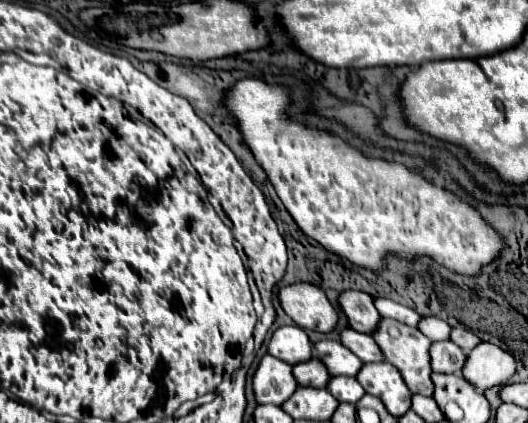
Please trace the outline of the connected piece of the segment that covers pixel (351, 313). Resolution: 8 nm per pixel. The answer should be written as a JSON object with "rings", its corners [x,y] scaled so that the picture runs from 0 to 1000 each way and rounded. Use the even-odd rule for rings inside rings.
{"rings":[[[652,688],[640,702],[644,730],[659,754],[659,773],[682,787],[705,787],[720,745],[705,716],[705,702],[689,688]]]}

